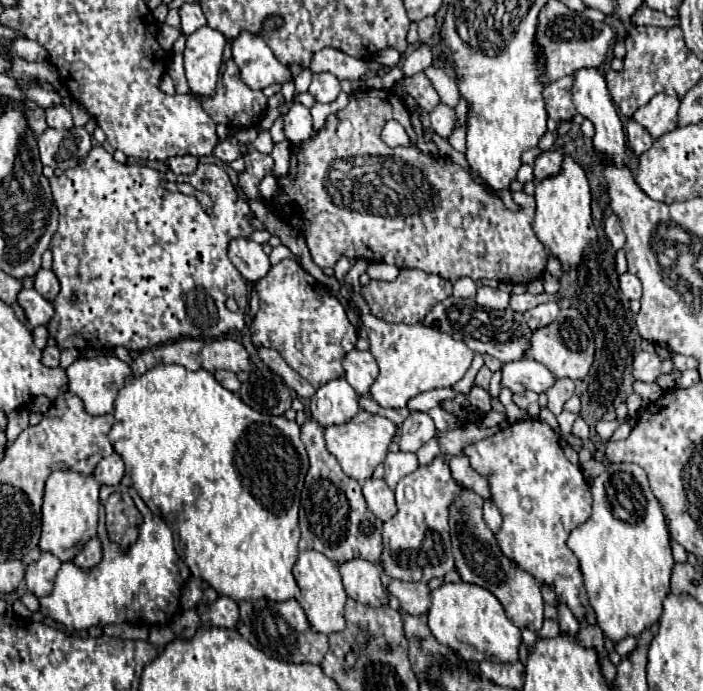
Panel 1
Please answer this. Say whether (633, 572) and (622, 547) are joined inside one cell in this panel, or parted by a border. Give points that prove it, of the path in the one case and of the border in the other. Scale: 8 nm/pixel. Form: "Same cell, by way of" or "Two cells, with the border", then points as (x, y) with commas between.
Same cell, by way of (627, 567)

